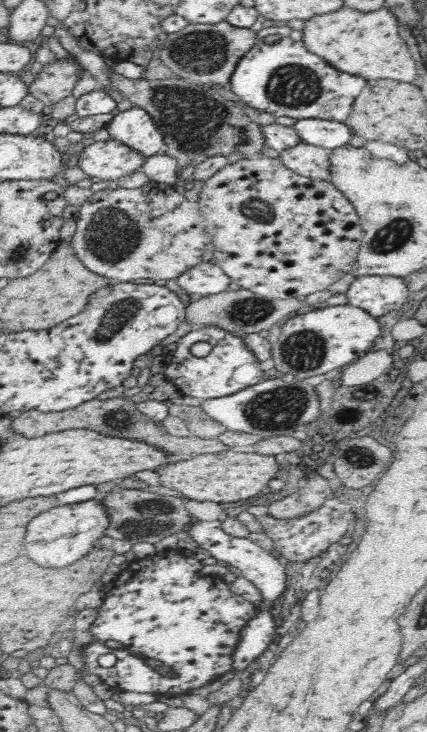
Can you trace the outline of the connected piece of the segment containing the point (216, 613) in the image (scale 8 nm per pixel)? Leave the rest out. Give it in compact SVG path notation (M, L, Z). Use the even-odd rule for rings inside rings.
M168 549L143 559L138 558L122 567L116 580L108 584L105 590L105 603L98 610L96 620L90 626L96 640L84 650L86 674L97 674L116 691L133 690L168 695L183 694L193 688L200 688L230 670L234 664L234 652L238 648L240 634L246 624L256 616L257 611L249 601L233 593L220 576L201 576L200 570L203 566L204 564L189 553L184 554L179 549ZM106 640L114 640L121 646L113 649L99 643ZM110 652L117 657L117 663L110 668L102 667L98 663L98 658ZM148 658L168 664L177 675L175 677L160 675L146 663Z

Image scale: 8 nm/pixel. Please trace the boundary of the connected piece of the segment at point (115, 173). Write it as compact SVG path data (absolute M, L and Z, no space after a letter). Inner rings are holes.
M110 138L85 146L77 156L76 165L93 180L109 181L138 169L144 159L133 148Z

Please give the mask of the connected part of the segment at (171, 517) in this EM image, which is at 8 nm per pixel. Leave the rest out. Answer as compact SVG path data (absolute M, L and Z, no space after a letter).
M124 489L123 492L109 492L102 495L102 503L106 505L106 509L110 513L110 526L106 530L106 535L116 538L116 540L128 540L132 545L138 544L138 542L158 544L172 534L187 532L194 522L200 521L186 509L186 497L184 496L166 499L154 496L148 490Z

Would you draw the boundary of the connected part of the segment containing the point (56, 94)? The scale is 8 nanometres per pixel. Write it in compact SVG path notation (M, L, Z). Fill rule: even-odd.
M69 53L69 57L54 57L35 75L29 85L29 94L47 107L58 104L73 94L72 90L80 80L82 68L72 53Z

